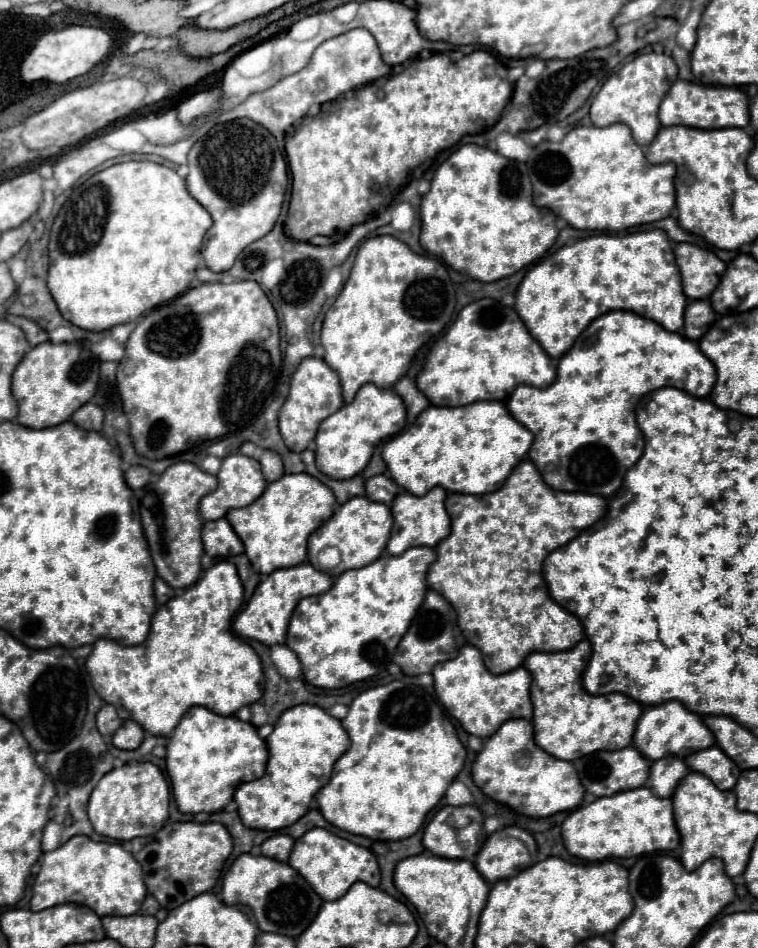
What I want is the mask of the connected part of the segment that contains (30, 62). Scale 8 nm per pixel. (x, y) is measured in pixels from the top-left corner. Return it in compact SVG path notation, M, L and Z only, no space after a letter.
M68 25L60 31L48 31L44 33L34 49L26 55L26 61L22 61L20 75L24 83L34 83L34 81L50 81L50 83L66 83L70 79L76 79L80 75L86 75L102 63L114 49L114 37L108 35L100 27L90 27L90 25Z

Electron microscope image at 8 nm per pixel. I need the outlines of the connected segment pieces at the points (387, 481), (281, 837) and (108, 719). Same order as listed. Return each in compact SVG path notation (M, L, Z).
M374 475L370 479L366 479L366 495L372 501L390 505L390 501L394 501L394 497L400 493L400 487L386 475Z
M276 833L272 837L268 837L260 849L262 849L262 855L266 857L272 857L276 861L288 861L288 855L290 855L290 849L294 847L294 839L286 833Z
M104 705L104 707L98 711L98 715L96 715L96 725L98 725L98 731L100 731L104 737L114 735L114 731L122 725L122 719L118 717L116 707L114 707L114 705Z

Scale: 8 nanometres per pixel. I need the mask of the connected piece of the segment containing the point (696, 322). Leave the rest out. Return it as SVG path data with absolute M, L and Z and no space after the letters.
M690 301L684 313L684 335L692 341L698 341L706 329L714 323L716 313L710 309L710 301Z

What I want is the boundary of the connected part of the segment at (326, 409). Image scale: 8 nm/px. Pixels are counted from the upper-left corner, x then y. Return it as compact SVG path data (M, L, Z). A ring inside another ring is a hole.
M318 357L304 359L292 375L290 395L278 413L280 435L286 443L286 447L290 451L304 451L308 447L308 443L314 439L318 425L332 413L336 413L342 405L344 403L342 403L338 375L324 363L324 359L318 359Z

